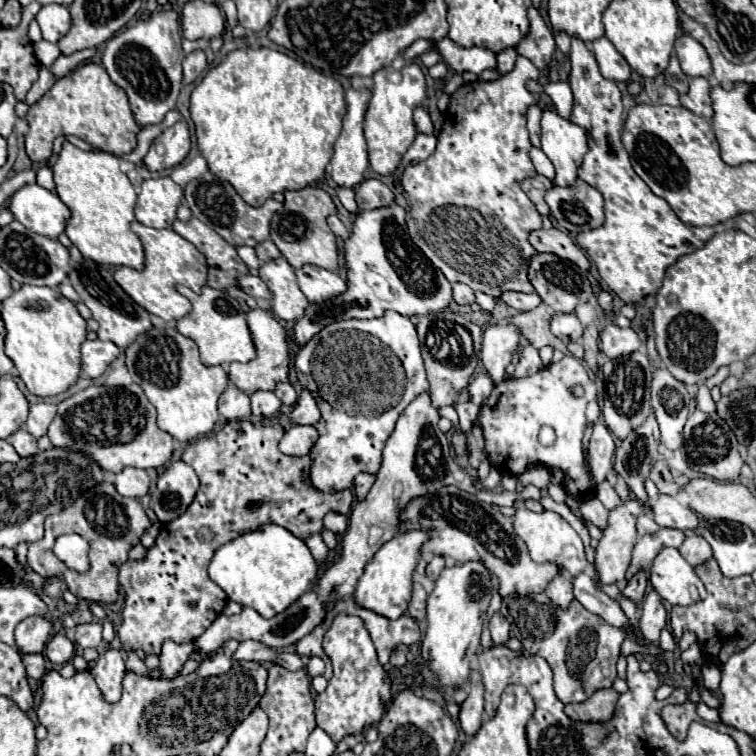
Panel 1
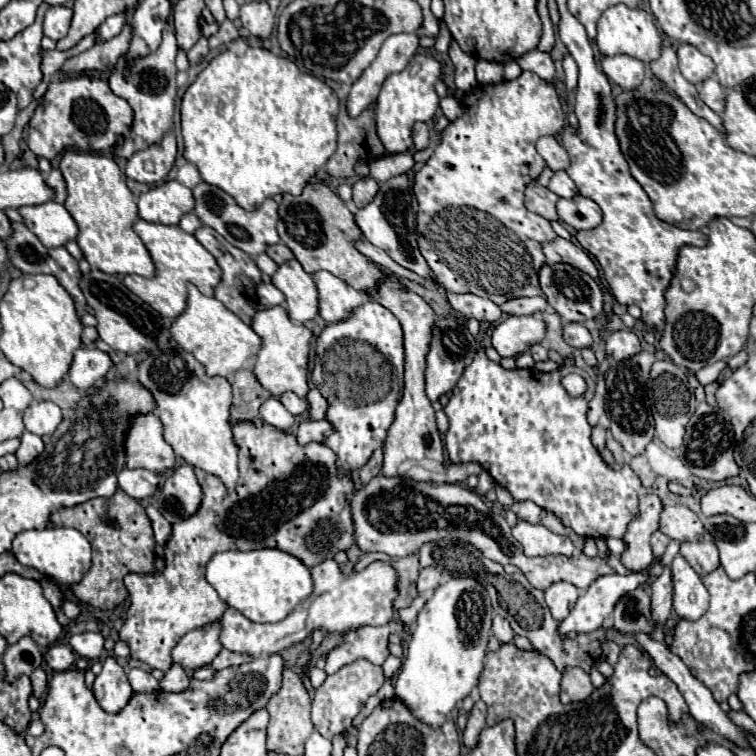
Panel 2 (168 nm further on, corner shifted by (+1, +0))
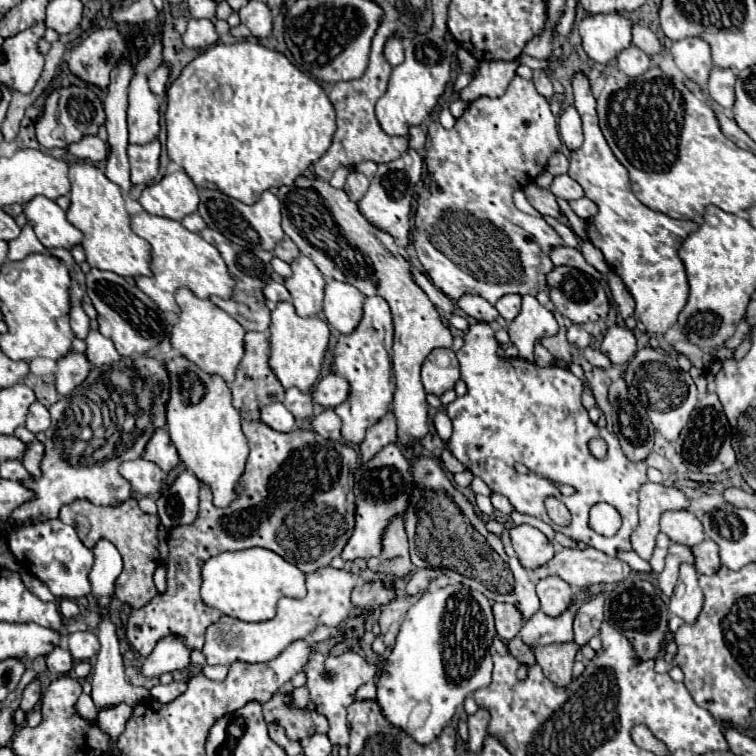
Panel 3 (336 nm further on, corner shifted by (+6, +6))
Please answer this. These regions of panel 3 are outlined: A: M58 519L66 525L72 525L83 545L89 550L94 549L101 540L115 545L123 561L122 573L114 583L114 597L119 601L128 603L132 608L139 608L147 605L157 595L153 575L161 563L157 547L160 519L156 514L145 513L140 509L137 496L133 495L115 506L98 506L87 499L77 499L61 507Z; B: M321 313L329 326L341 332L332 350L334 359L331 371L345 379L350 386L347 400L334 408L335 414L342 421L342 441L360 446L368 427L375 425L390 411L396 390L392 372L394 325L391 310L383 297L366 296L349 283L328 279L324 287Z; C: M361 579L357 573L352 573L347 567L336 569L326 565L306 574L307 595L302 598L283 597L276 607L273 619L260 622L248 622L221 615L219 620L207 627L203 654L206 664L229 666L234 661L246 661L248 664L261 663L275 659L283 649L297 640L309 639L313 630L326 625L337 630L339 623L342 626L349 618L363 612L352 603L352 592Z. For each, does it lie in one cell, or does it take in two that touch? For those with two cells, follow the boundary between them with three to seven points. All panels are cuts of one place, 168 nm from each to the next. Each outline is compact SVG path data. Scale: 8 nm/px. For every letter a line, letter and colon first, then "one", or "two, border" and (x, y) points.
A: one
B: two, border (366, 296), (362, 303), (361, 316), (354, 328), (349, 332), (341, 333)
C: one

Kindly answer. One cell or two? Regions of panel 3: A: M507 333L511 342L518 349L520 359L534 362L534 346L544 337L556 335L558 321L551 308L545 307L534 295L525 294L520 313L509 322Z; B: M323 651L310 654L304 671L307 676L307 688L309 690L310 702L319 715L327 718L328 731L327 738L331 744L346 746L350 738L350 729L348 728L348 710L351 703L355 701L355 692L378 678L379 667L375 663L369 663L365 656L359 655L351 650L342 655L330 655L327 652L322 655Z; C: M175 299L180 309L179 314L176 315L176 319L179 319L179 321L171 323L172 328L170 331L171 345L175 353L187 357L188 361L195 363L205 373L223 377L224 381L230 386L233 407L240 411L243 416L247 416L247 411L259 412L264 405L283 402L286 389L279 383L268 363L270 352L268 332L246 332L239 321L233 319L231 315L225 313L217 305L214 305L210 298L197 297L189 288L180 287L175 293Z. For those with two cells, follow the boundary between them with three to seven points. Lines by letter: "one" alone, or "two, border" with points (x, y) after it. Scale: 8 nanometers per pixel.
A: one
B: one
C: two, border (246, 332), (243, 338), (243, 355), (235, 370), (235, 377), (228, 384)

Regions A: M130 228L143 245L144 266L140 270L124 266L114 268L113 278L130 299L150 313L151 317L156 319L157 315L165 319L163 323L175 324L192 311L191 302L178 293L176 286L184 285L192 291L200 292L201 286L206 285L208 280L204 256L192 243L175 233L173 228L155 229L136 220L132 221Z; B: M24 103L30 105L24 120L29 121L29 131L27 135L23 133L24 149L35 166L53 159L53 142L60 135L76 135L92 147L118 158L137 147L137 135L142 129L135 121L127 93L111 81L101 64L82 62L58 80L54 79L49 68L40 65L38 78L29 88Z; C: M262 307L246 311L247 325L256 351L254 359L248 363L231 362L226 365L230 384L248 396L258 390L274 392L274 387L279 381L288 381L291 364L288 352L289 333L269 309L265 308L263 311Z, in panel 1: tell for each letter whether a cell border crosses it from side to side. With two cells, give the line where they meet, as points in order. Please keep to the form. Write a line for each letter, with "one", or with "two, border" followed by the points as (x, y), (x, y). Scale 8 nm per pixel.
A: one
B: two, border (56, 80), (43, 94), (30, 106)
C: one

